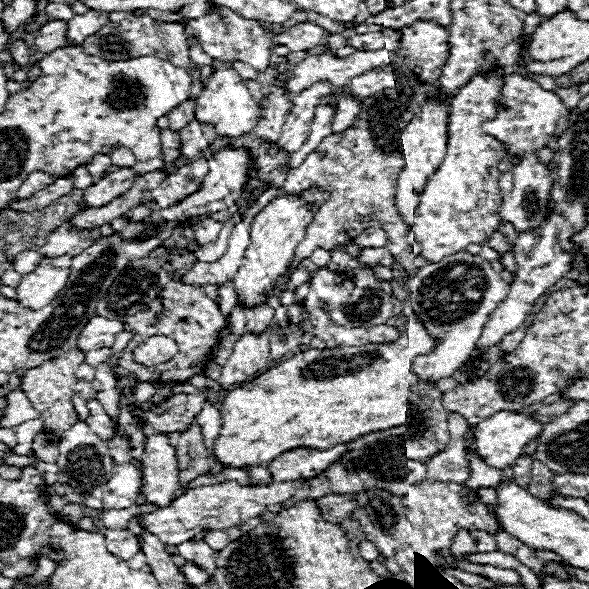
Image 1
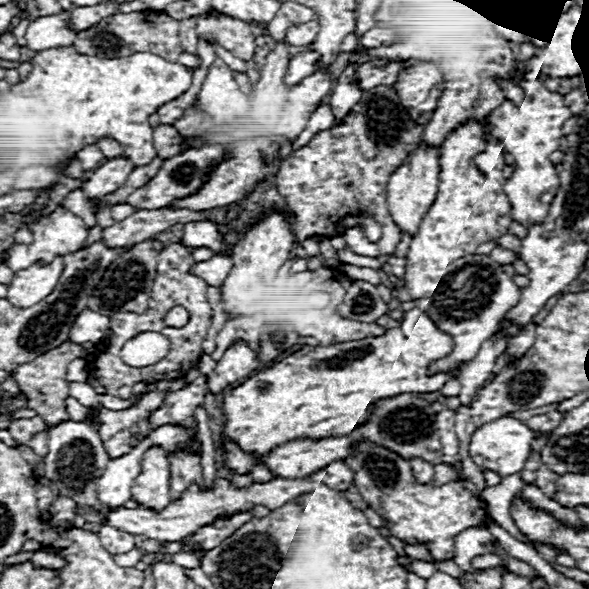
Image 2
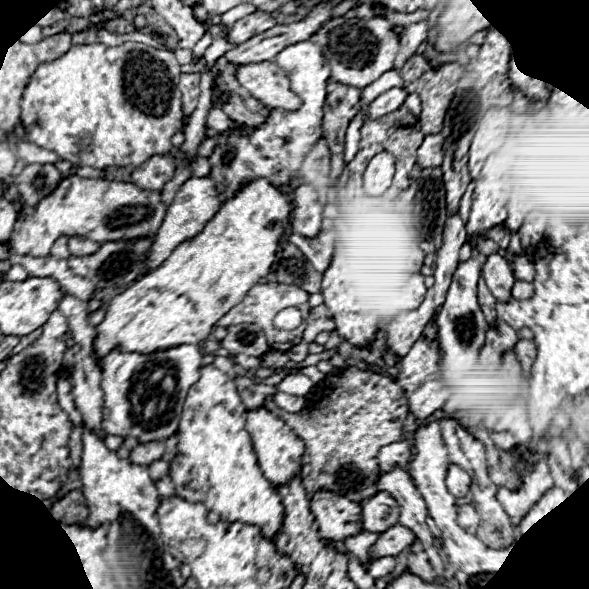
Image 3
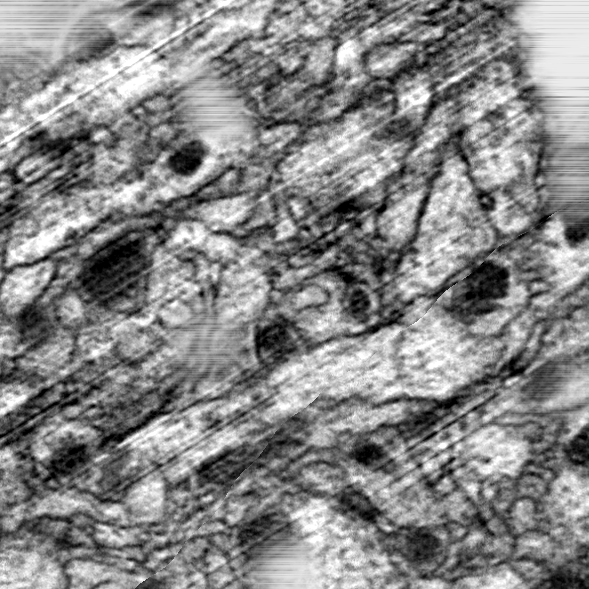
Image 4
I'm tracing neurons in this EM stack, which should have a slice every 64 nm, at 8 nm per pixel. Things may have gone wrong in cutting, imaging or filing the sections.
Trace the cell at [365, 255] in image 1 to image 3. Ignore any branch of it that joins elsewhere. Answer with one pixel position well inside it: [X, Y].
[296, 384]

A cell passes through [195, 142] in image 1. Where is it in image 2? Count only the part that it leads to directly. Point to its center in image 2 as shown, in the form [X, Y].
[193, 121]

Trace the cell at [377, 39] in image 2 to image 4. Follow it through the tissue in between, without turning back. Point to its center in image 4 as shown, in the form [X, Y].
[409, 32]

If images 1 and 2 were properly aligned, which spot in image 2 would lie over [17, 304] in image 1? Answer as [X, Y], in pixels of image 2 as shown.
[9, 301]

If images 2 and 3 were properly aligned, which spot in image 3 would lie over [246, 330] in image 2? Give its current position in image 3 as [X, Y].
[324, 256]

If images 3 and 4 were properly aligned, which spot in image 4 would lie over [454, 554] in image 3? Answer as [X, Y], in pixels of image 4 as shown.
[340, 6]

